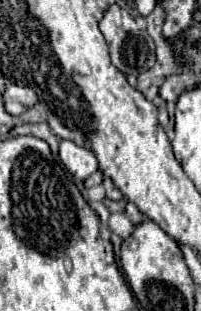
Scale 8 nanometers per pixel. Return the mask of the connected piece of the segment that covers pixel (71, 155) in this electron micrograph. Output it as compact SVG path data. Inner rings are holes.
M63 140L59 146L59 158L65 164L65 168L73 174L73 178L77 180L85 180L87 176L91 176L93 172L97 172L97 158L91 150L81 148L73 142Z

